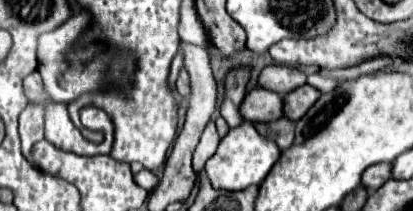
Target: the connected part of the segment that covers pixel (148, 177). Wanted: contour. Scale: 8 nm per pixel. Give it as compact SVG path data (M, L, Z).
M141 170L141 172L135 176L135 180L137 180L143 188L147 188L147 190L151 190L151 188L155 188L155 186L159 184L157 176L155 176L153 172L149 172L149 170Z

